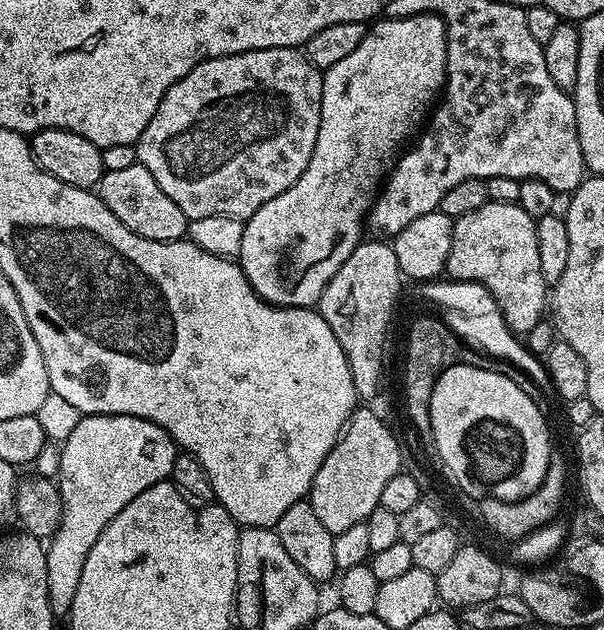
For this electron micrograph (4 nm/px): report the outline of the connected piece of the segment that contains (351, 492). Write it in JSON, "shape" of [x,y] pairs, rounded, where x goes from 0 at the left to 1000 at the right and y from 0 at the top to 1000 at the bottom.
{"shape":[[[599,648],[588,649],[513,770],[510,795],[530,832],[536,832],[546,848],[556,849],[583,838],[583,832],[604,829],[629,803],[629,787],[642,762],[667,744],[666,721],[669,708],[661,690],[652,690],[632,671],[629,659]]]}

